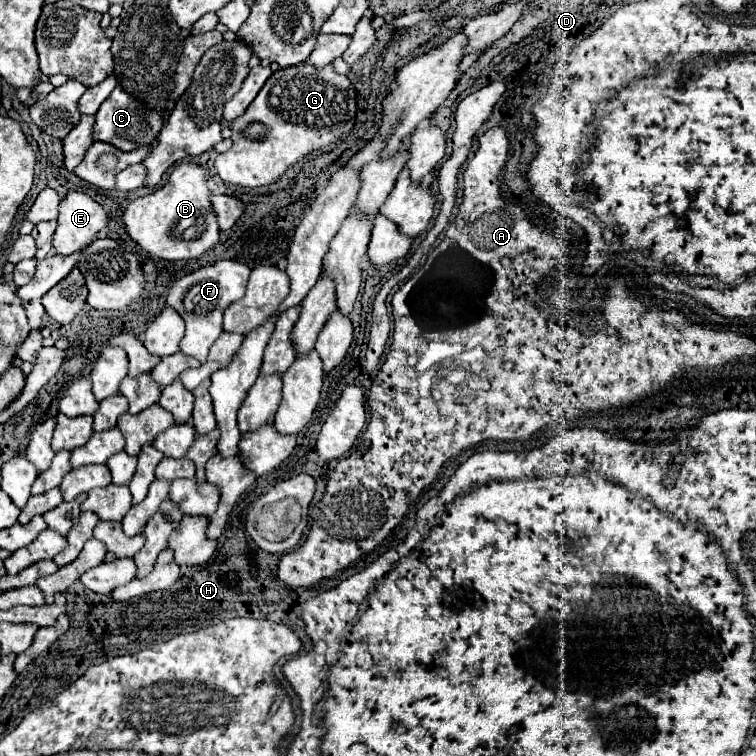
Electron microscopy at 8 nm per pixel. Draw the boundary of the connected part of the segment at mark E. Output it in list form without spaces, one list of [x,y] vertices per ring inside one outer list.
[[[70,192],[60,202],[60,214],[52,234],[52,248],[58,254],[74,254],[92,242],[106,228],[108,218],[100,204],[84,192]]]

